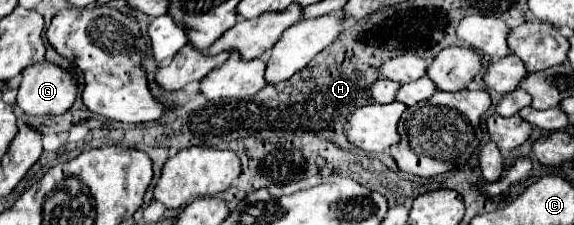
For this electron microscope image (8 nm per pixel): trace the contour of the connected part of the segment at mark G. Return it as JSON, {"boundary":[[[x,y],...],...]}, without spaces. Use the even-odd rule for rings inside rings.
{"boundary":[[[38,62],[22,72],[16,104],[30,116],[58,116],[74,104],[74,98],[76,80],[72,74],[50,62]]]}

